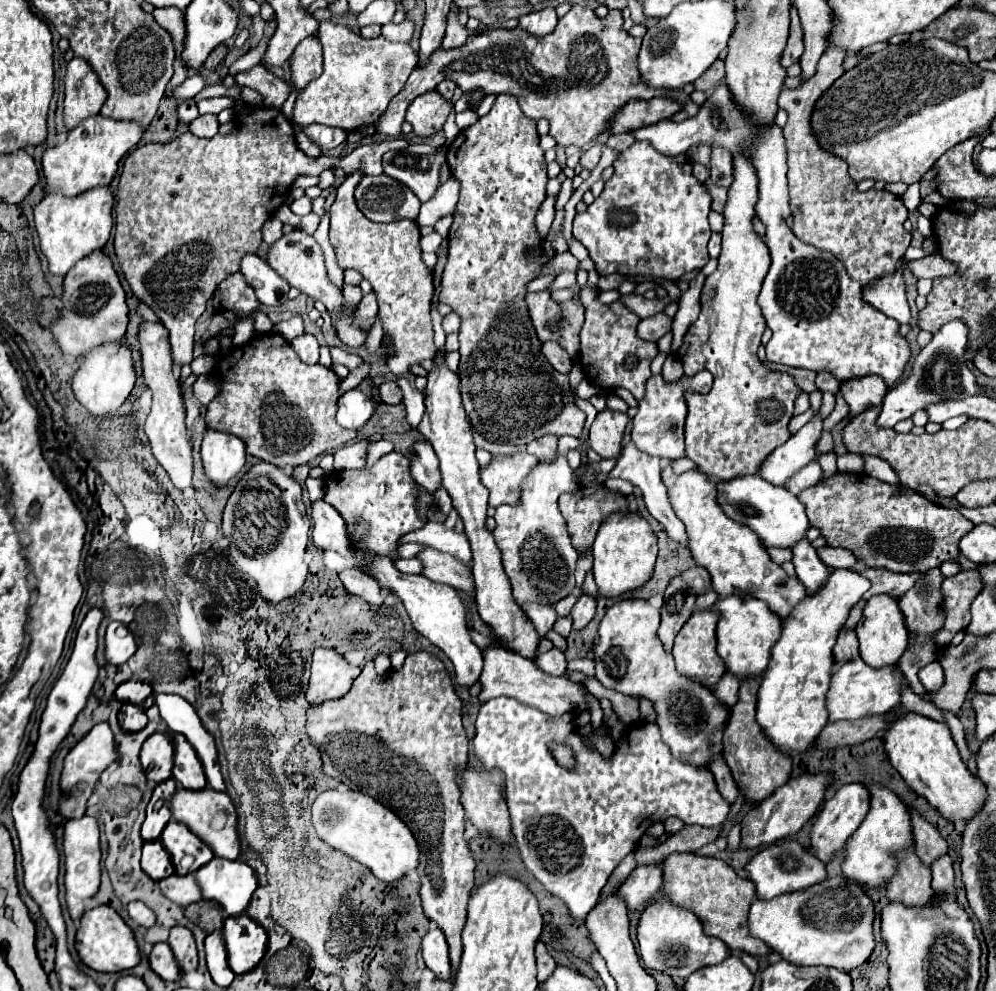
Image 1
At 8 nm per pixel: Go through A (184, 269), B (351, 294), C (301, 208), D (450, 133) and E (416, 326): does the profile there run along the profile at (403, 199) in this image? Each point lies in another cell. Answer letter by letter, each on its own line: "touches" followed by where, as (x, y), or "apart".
A: touches (374, 174)
B: apart
C: apart
D: apart
E: touches (371, 219)

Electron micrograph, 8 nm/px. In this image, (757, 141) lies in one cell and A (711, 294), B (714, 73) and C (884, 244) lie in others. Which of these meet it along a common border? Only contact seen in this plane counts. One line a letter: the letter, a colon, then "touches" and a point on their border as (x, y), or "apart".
A: touches (762, 282)
B: touches (716, 86)
C: touches (830, 253)

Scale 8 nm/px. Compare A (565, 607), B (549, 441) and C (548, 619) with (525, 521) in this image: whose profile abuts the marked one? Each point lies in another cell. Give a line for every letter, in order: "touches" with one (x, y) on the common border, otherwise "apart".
A: touches (563, 597)
B: touches (555, 455)
C: touches (538, 604)

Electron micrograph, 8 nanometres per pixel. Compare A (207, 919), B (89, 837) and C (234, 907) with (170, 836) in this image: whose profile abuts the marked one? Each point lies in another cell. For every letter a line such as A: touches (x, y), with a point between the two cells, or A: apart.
A: apart
B: apart
C: touches (203, 865)

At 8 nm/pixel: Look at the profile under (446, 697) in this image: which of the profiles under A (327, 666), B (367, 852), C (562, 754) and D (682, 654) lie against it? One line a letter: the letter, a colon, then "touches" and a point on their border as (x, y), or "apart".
A: touches (343, 695)
B: touches (395, 814)
C: apart
D: apart

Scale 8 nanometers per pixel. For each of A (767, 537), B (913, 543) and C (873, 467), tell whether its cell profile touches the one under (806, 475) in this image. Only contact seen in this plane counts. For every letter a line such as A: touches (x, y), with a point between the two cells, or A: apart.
A: touches (790, 490)
B: touches (810, 485)
C: apart

